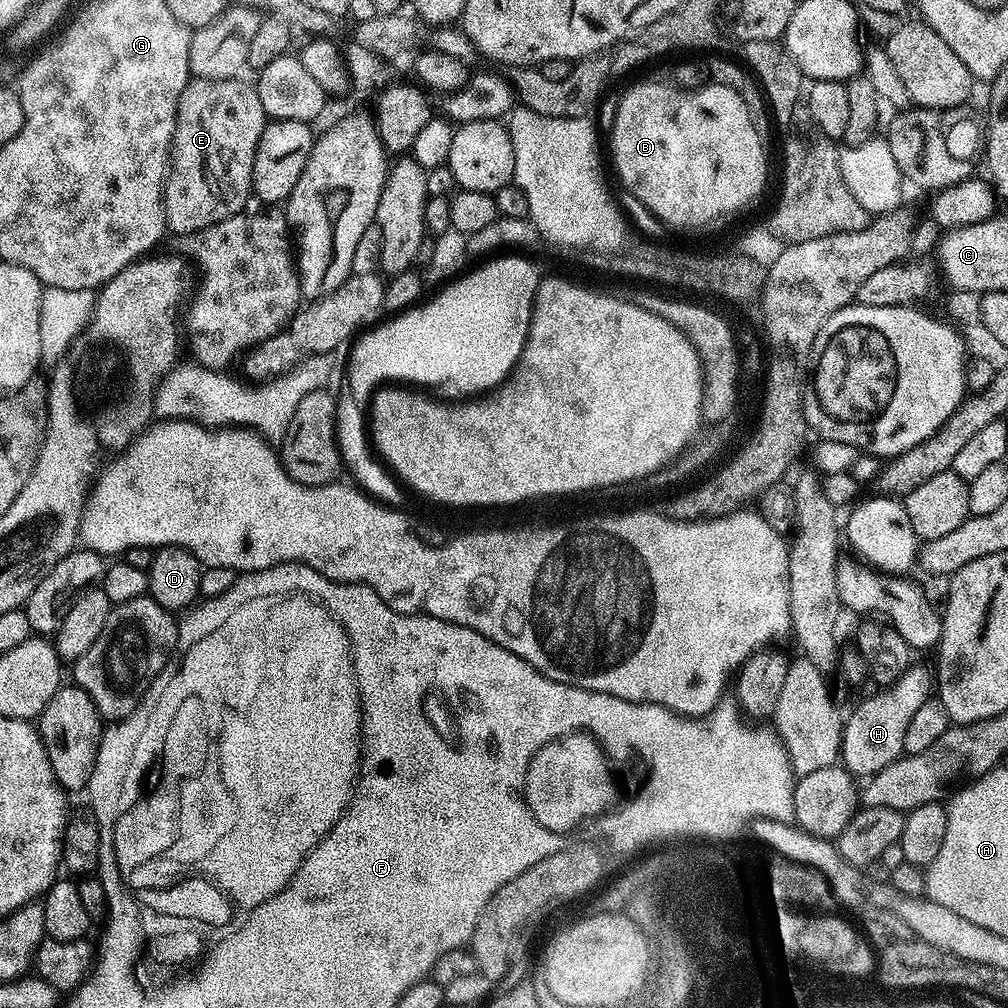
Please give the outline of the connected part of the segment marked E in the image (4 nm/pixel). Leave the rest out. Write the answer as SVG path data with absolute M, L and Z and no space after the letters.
M199 78L189 79L188 85L182 90L176 106L176 121L172 130L170 143L170 163L166 168L166 175L162 181L162 201L164 205L164 223L169 233L177 232L178 235L187 237L194 232L200 232L206 226L214 226L214 222L222 222L226 218L243 213L244 203L248 196L253 195L252 191L252 166L258 138L262 136L262 130L266 123L266 117L262 110L262 102L258 98L255 87L251 83L243 84L243 79L234 80L202 80Z

